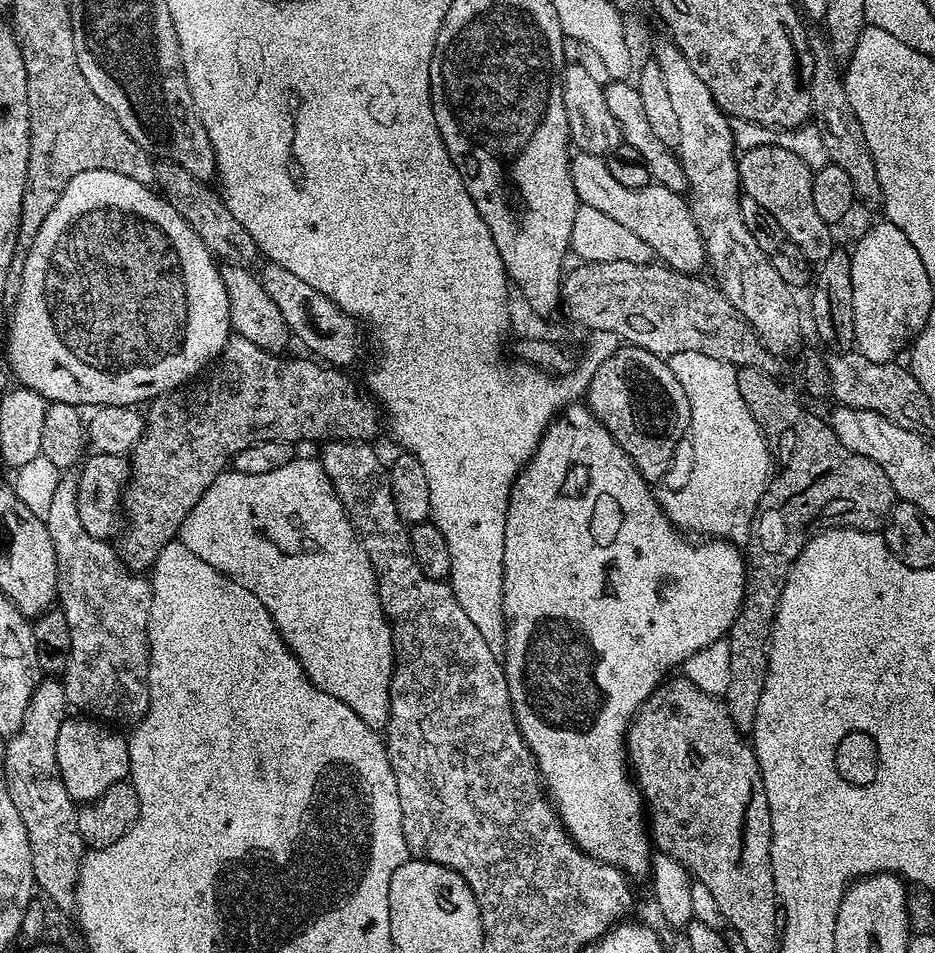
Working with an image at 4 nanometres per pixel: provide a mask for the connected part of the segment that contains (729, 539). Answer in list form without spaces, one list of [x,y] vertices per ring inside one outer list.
[[[682,350],[682,354],[667,357],[667,362],[670,370],[674,370],[674,378],[682,382],[682,390],[686,390],[686,402],[690,402],[692,469],[688,472],[688,481],[681,488],[659,493],[660,509],[681,533],[697,532],[700,538],[715,538],[729,544],[743,545],[752,530],[756,509],[770,479],[765,429],[757,413],[748,409],[738,390],[737,365],[722,362],[722,358],[710,358],[710,354],[698,354],[698,350]]]

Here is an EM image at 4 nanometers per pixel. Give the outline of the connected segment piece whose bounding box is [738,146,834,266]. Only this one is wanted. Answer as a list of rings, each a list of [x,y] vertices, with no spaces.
[[[758,146],[747,149],[739,157],[740,185],[743,195],[754,198],[758,206],[766,206],[774,218],[778,218],[778,226],[786,230],[786,234],[806,254],[813,265],[819,266],[834,251],[832,244],[833,229],[820,217],[814,207],[814,190],[812,189],[813,169],[798,158],[798,154],[790,154],[790,150],[782,150],[782,146]]]

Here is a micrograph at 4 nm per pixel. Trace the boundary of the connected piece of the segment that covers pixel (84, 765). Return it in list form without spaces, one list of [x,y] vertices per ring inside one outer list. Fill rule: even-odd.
[[[80,714],[69,715],[58,730],[58,770],[70,798],[77,802],[96,800],[110,786],[127,781],[130,773],[128,741],[111,727],[85,718]]]

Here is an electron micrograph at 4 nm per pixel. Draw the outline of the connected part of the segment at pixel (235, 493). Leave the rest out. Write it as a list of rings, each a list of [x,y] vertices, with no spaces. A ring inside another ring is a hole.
[[[294,458],[286,462],[286,466],[280,467],[279,470],[270,470],[270,474],[242,474],[235,470],[221,472],[218,478],[214,478],[214,482],[210,482],[206,494],[198,498],[190,514],[186,514],[186,522],[182,522],[178,538],[184,543],[186,550],[198,554],[202,562],[214,566],[214,570],[218,570],[222,575],[246,586],[246,590],[250,590],[250,594],[254,594],[254,598],[258,598],[258,602],[262,602],[262,606],[270,610],[270,618],[274,618],[277,632],[288,643],[288,647],[296,653],[296,657],[304,667],[304,672],[314,686],[326,690],[326,694],[334,694],[338,702],[346,702],[346,706],[350,706],[350,710],[354,710],[354,714],[358,714],[358,718],[362,718],[366,726],[377,730],[387,729],[390,718],[390,682],[394,667],[392,628],[389,624],[376,624],[376,620],[372,620],[372,592],[376,589],[376,572],[372,568],[372,563],[362,555],[360,538],[348,520],[348,511],[336,496],[332,480],[321,466],[319,459]]]

